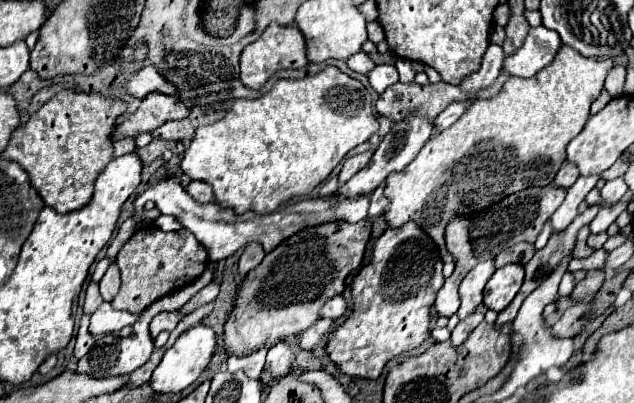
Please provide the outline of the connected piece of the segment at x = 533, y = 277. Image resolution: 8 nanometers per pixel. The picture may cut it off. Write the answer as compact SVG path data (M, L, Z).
M590 206L590 208L588 208L586 212L582 212L564 232L558 232L558 234L550 236L548 244L546 244L540 252L534 254L534 258L524 266L526 276L524 276L524 284L522 284L520 292L514 296L514 300L508 304L508 308L498 314L498 318L496 318L496 322L494 322L494 328L496 328L496 326L502 328L504 324L508 324L508 322L512 322L512 320L516 318L516 312L518 312L518 308L522 306L524 298L526 298L536 286L540 286L544 278L550 276L550 272L560 264L562 258L566 258L566 256L572 254L572 248L574 248L578 230L580 230L582 226L590 224L592 218L598 214L598 210L600 210L598 206Z

